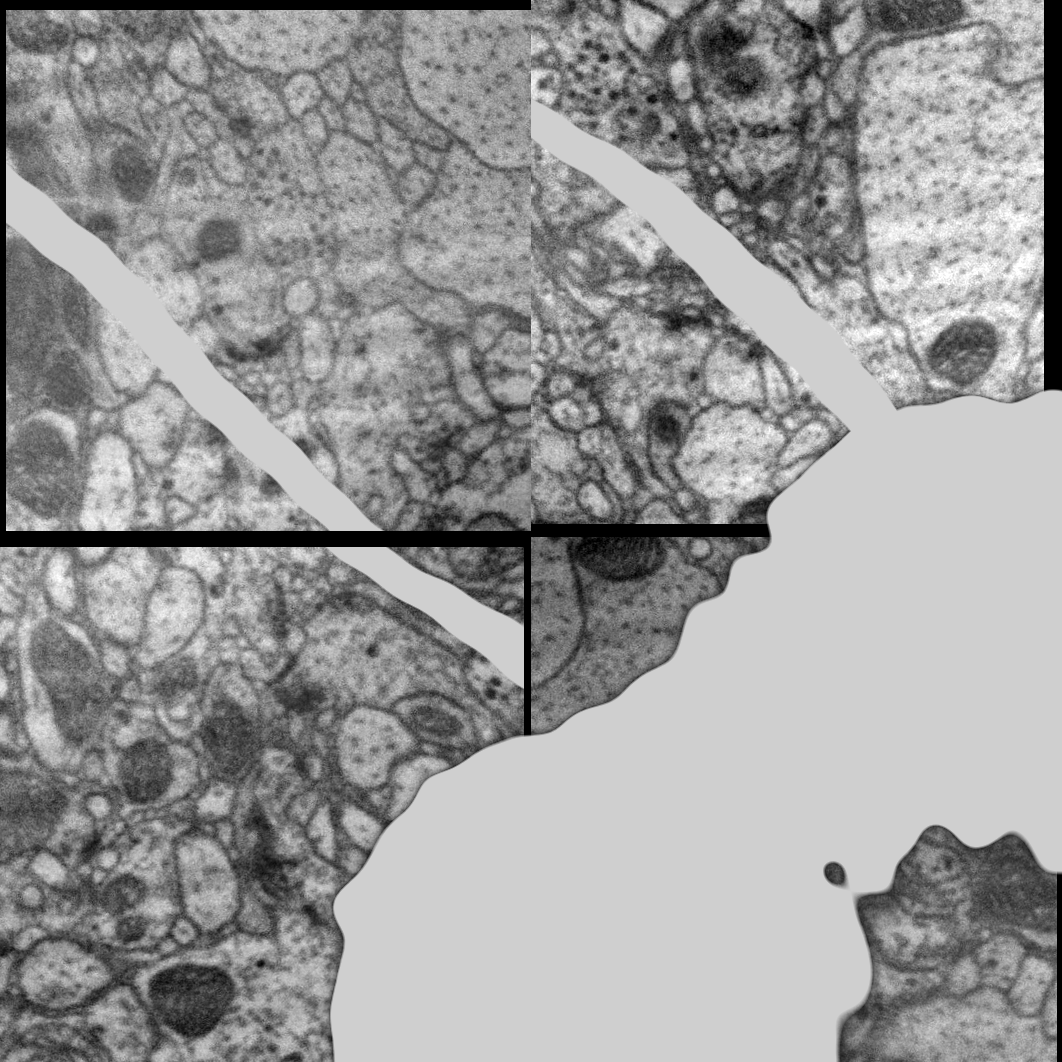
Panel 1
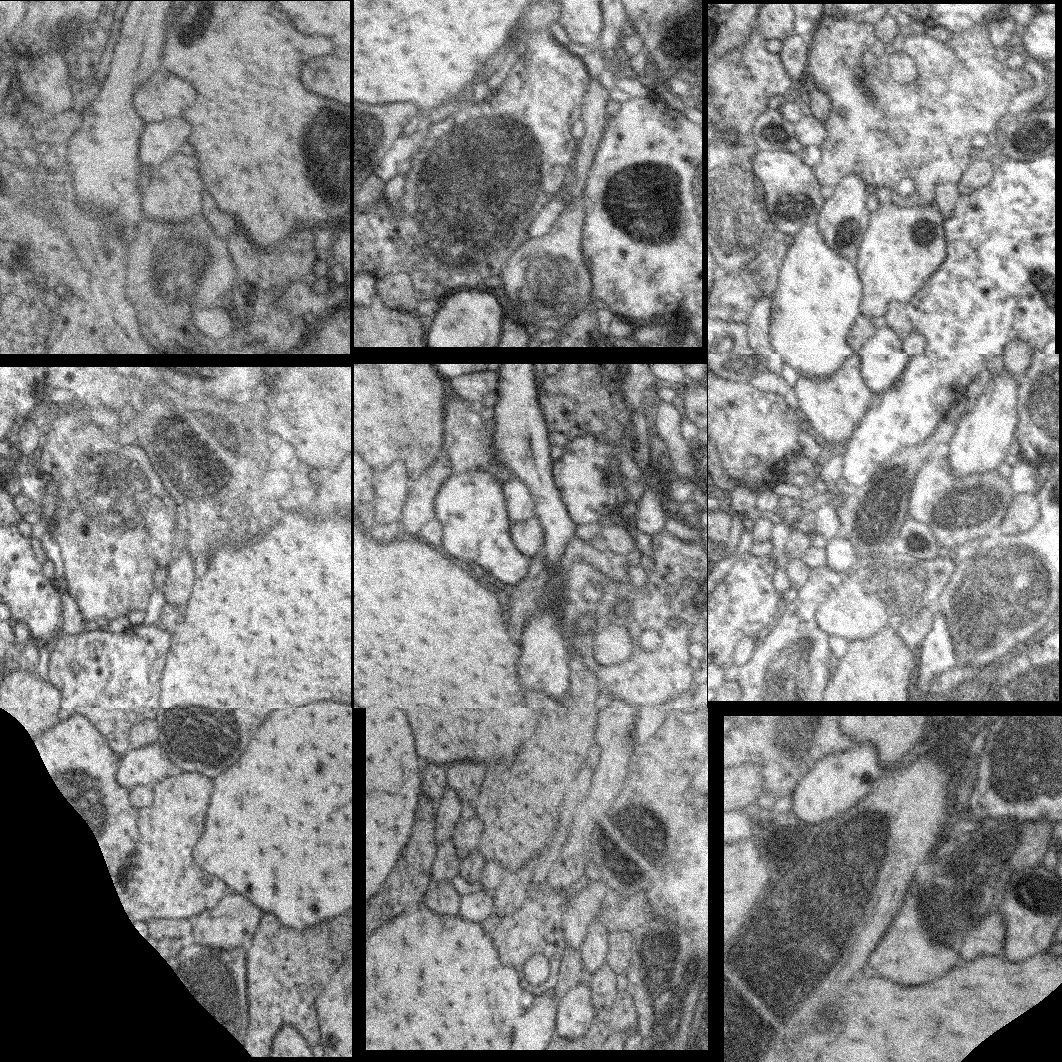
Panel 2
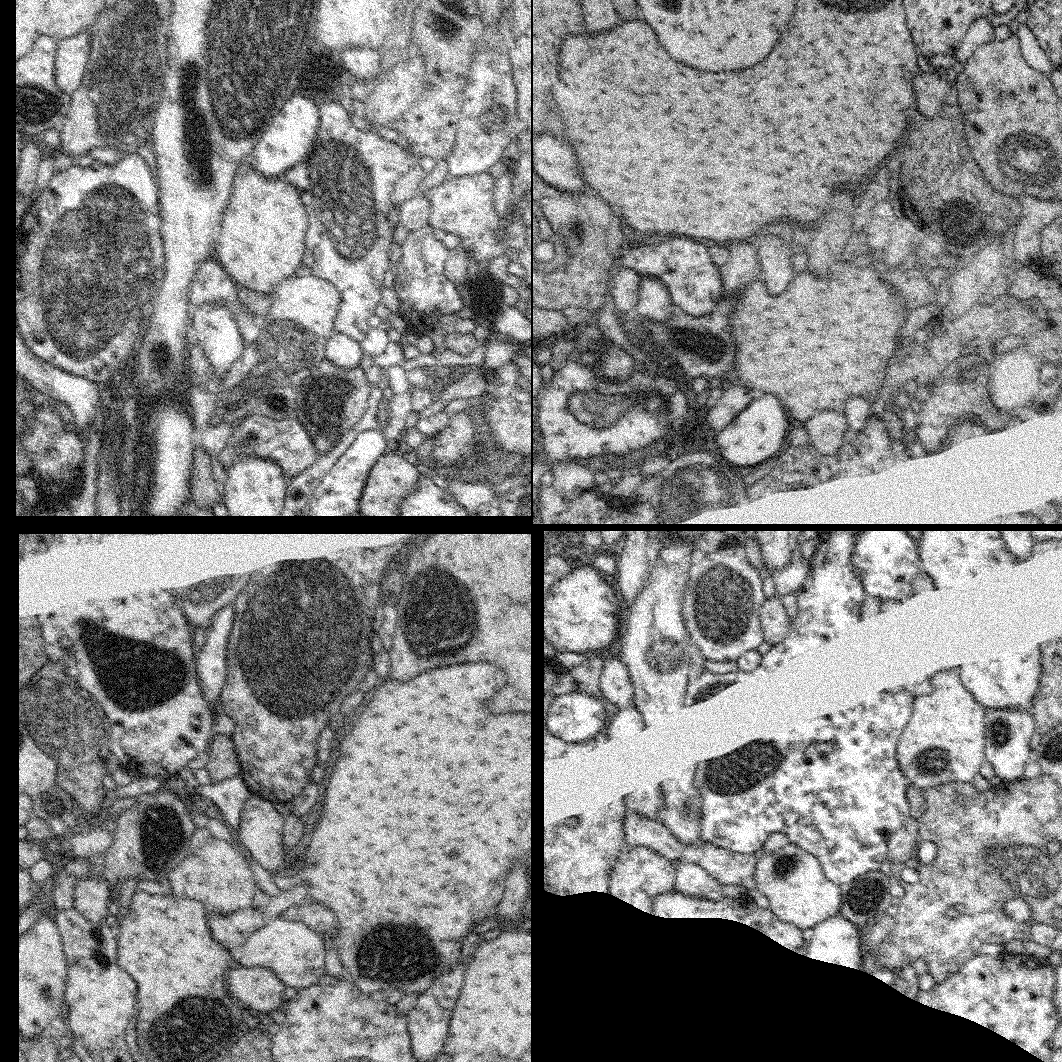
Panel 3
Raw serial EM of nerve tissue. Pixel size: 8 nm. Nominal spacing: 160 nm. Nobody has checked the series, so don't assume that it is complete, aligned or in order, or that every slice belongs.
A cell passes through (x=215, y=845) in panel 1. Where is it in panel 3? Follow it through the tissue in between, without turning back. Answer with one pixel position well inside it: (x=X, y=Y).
(x=253, y=495)

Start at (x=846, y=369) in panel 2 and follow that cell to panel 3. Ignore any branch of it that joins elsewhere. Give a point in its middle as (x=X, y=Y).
(x=390, y=479)

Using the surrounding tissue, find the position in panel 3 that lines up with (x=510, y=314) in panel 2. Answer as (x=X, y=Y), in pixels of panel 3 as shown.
(x=720, y=467)

